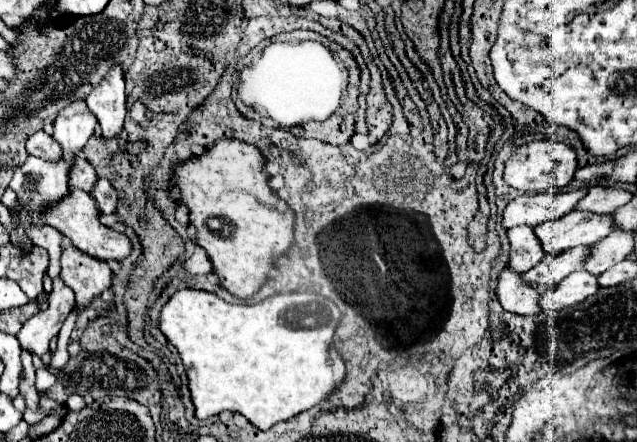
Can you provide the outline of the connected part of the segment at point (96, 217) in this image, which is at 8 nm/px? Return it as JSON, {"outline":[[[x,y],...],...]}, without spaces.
{"outline":[[[72,189],[70,195],[64,201],[60,201],[50,211],[44,211],[42,221],[46,225],[52,225],[54,229],[62,231],[80,251],[84,251],[86,255],[90,255],[94,259],[120,261],[120,259],[126,259],[132,253],[132,241],[124,233],[118,233],[118,231],[100,223],[100,207],[98,207],[96,199],[88,193],[84,193],[84,191]]]}

